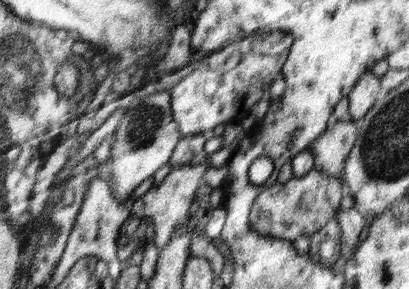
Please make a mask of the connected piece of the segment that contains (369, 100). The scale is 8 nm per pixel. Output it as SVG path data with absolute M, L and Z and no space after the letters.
M372 71L364 73L359 77L353 86L351 93L347 97L349 107L347 107L347 117L352 123L363 119L365 115L375 105L381 97L383 89L380 86L380 78L375 76Z

